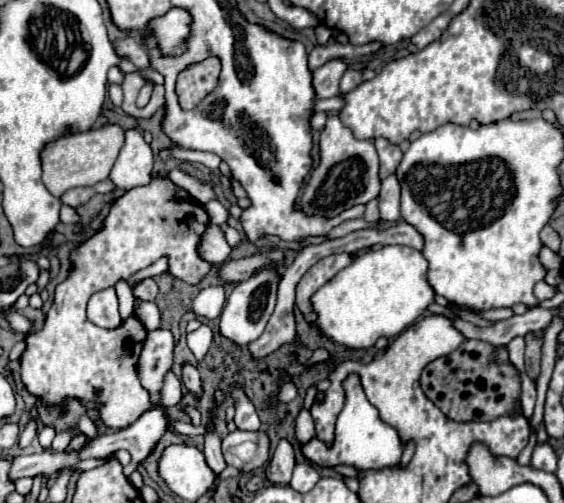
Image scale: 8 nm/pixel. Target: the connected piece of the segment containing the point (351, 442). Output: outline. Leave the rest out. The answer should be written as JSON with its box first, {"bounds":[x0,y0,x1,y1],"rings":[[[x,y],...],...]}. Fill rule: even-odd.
{"bounds":[301,378,403,470],"rings":[[[347,378],[343,382],[346,391],[346,400],[343,410],[337,416],[337,426],[335,426],[335,442],[331,448],[327,448],[321,440],[313,438],[309,444],[305,444],[301,450],[307,460],[319,466],[335,466],[335,464],[349,464],[357,470],[379,470],[383,466],[393,466],[401,460],[403,454],[403,442],[391,426],[381,422],[379,412],[375,406],[367,400],[359,378]]]}

